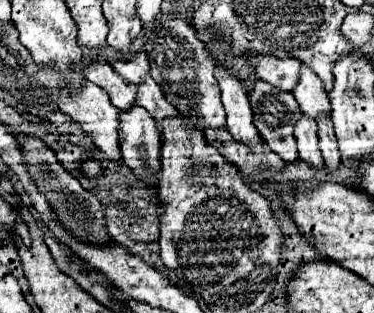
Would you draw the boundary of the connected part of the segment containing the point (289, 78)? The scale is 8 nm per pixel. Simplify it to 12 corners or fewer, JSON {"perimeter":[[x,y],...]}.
{"perimeter":[[253,57],[257,75],[293,91],[301,61]]}

